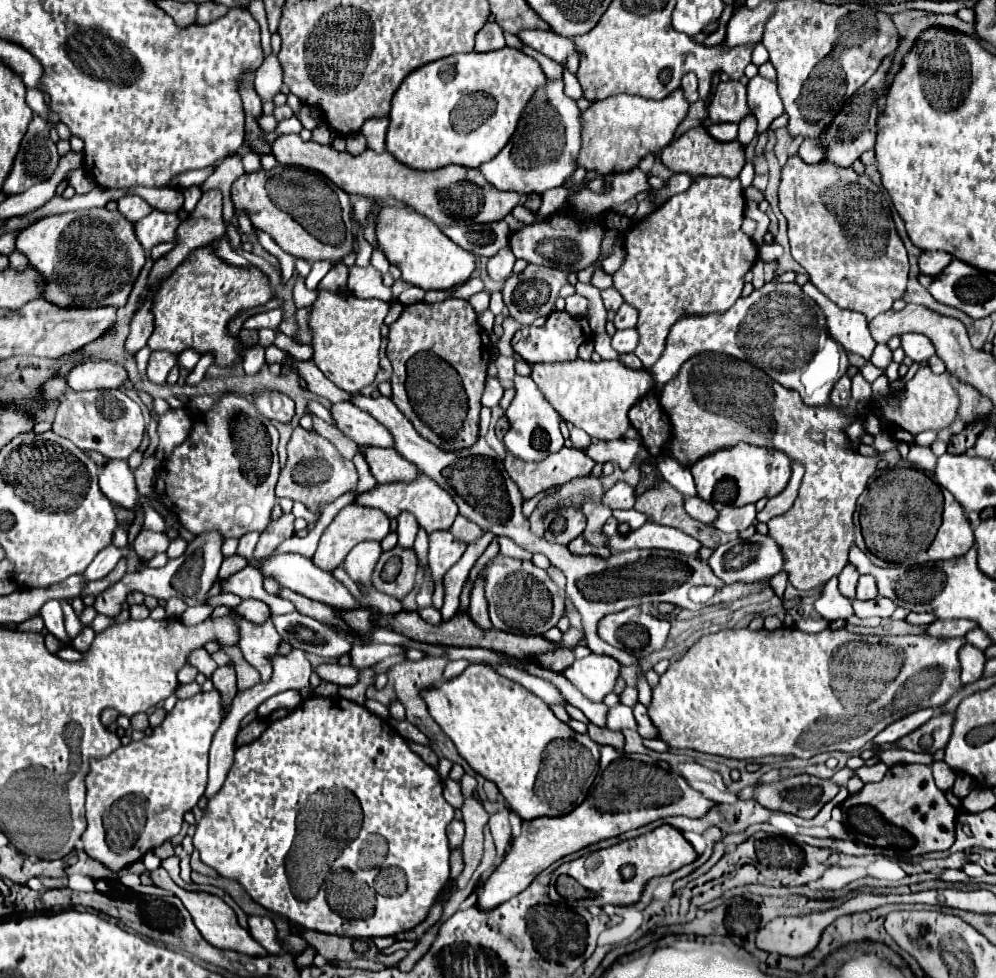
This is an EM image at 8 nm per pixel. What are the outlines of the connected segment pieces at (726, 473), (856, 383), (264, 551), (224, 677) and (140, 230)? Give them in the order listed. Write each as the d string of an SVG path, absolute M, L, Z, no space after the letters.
M738 443L734 447L714 451L714 453L706 455L704 459L698 459L698 463L690 467L690 471L694 475L700 499L710 503L710 491L714 489L714 485L720 479L734 479L738 485L736 505L748 505L748 503L756 503L762 497L774 497L786 487L786 483L792 475L792 459L778 449L766 449L766 447L748 445L748 443Z
M858 373L852 379L852 399L854 401L864 401L864 399L870 399L870 393L872 393L870 383L862 377L862 373Z
M288 513L282 515L280 519L272 521L270 527L266 527L266 531L260 535L260 541L256 545L256 551L254 551L254 557L256 559L262 559L262 557L268 557L270 553L274 553L278 549L278 545L282 541L286 541L288 537L294 535L294 515Z
M228 663L224 667L218 667L214 675L210 677L214 683L214 689L222 691L222 699L226 699L226 711L230 709L230 699L236 695L236 673L234 673L234 663Z
M152 209L150 215L134 223L138 241L146 251L150 251L158 243L166 243L174 239L174 231L178 227L180 219L176 213L164 213L158 209Z

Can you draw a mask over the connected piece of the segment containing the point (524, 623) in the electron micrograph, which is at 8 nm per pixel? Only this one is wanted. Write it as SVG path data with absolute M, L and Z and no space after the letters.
M498 553L486 565L484 577L494 629L518 635L544 635L548 629L556 627L558 619L564 615L564 589L558 589L546 575L546 571L538 569L532 561L518 561Z

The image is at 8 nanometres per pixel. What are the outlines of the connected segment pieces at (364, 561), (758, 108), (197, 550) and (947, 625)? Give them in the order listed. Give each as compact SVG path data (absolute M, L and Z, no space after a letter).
M362 541L348 553L342 567L356 585L362 585L366 591L370 591L372 573L380 559L380 553L382 553L382 549L380 549L378 541Z
M760 75L750 79L748 83L748 107L758 119L758 133L764 133L770 123L784 113L782 99L776 91L776 83L768 81Z
M218 531L200 533L188 543L184 555L180 555L176 559L168 559L168 563L164 567L144 569L144 571L138 571L138 573L126 573L116 585L108 587L102 595L96 597L94 609L102 615L114 617L122 611L122 603L124 603L124 599L130 591L140 591L144 595L152 595L152 597L164 599L164 601L168 601L170 597L180 597L188 607L204 605L206 595L208 595L210 587L214 585L214 581L218 579L218 569L224 561L222 545L224 545L224 537Z
M956 619L956 621L934 621L926 627L926 635L938 637L938 639L950 639L950 637L964 637L966 631L974 629L976 623L970 623L966 619Z

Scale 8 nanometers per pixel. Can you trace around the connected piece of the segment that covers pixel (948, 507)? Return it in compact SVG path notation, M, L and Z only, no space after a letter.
M944 491L944 515L942 515L942 527L938 529L936 539L928 547L926 555L928 561L944 561L944 559L954 559L964 553L974 545L974 529L964 515L962 505L948 493Z

